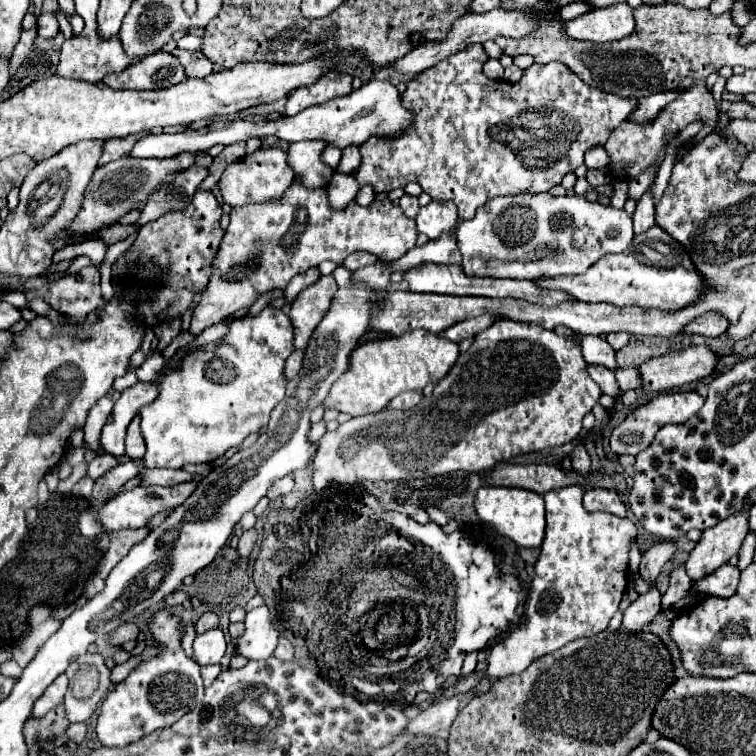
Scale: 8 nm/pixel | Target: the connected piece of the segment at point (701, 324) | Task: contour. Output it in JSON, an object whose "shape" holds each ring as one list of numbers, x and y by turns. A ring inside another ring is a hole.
{"shape":[[704,314,704,316,698,316,694,318,690,324,684,326,682,334,702,334,702,336,708,336,708,338,716,338,720,334,724,334,728,328,728,320,720,314]]}

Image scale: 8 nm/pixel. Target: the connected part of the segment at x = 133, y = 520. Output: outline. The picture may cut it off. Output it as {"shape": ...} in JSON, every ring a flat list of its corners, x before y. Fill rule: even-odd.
{"shape":[[182,482,176,486,136,486,130,492,124,494,116,494,112,500,108,500,102,508,100,508,100,522,106,530,122,530,122,528,142,528,148,524,148,520,158,514,158,512,168,512,178,508,178,504,182,504,196,488,196,482]]}

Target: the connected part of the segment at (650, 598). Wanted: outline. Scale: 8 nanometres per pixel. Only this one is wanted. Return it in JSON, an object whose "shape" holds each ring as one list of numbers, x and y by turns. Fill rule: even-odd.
{"shape":[[652,586,646,594,640,594,636,602,632,602,630,608,624,612,622,626,628,630,642,630,642,626,660,612,660,600,662,592,656,586]]}

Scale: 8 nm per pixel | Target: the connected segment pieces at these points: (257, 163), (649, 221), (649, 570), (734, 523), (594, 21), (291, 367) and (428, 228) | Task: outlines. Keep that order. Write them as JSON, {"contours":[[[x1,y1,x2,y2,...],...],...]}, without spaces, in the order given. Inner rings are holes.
{"contours":[[[260,148,254,154,244,156,238,162,226,166,218,188,228,206,244,206,244,204,266,204,280,200,290,184,294,182,294,172,286,162,286,152,280,148]],[[648,190,638,200,638,206,634,212,634,234,642,234,652,226,654,226,654,200,652,200,650,190]],[[660,542,660,544,654,544,650,550,646,550,642,554,642,562,638,568,642,580,654,584,662,566,670,560,672,554,674,554,674,542]],[[738,512,722,522,718,522,714,528,704,530,700,542,690,552,690,558,686,562,686,572,692,578,692,582,698,582,722,564,726,564,732,556,738,554,744,538,748,534,748,512]],[[612,4,610,8,594,8,578,18,564,22,564,34,572,40,590,42,610,42,626,38,634,32,632,8,622,4]],[[294,350,292,356,286,360,286,378,292,380,300,368,302,368,302,356,304,356,304,350]],[[430,202,428,206,420,208,416,224,418,232,432,240,440,238,442,234,454,234,454,228,458,226,458,212,454,202]]]}

